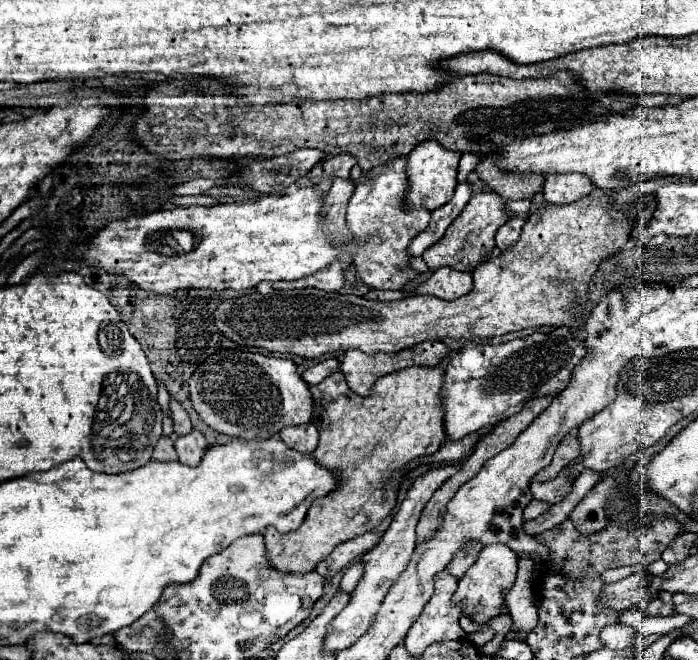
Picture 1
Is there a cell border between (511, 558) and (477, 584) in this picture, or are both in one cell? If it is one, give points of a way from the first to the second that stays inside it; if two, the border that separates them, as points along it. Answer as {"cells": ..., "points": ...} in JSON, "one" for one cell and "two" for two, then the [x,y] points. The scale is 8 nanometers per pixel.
{"cells":"one","points":[[485,578]]}

